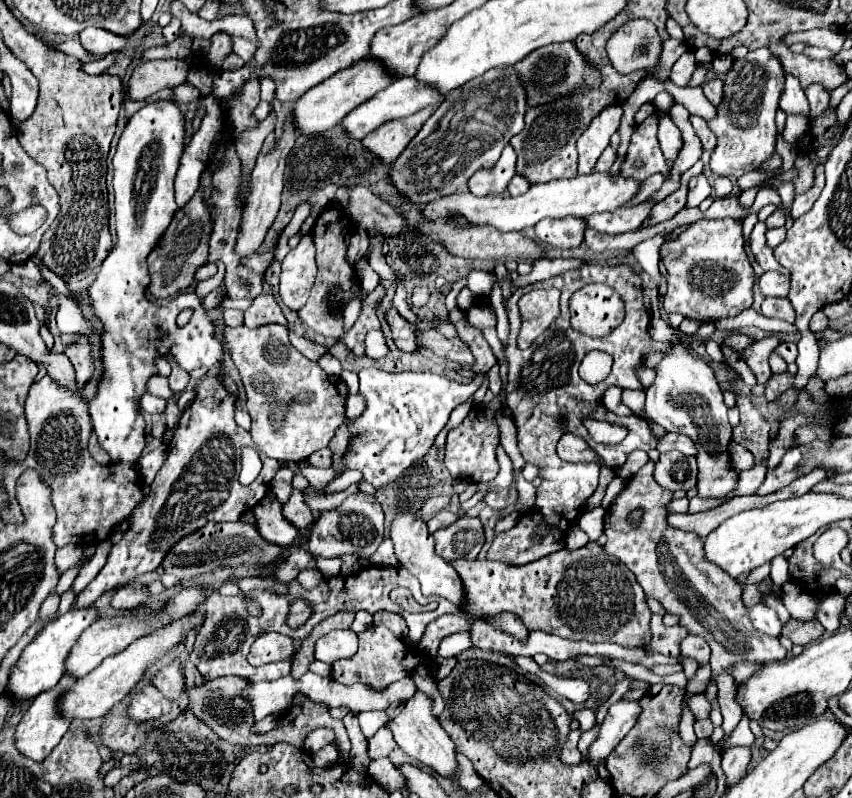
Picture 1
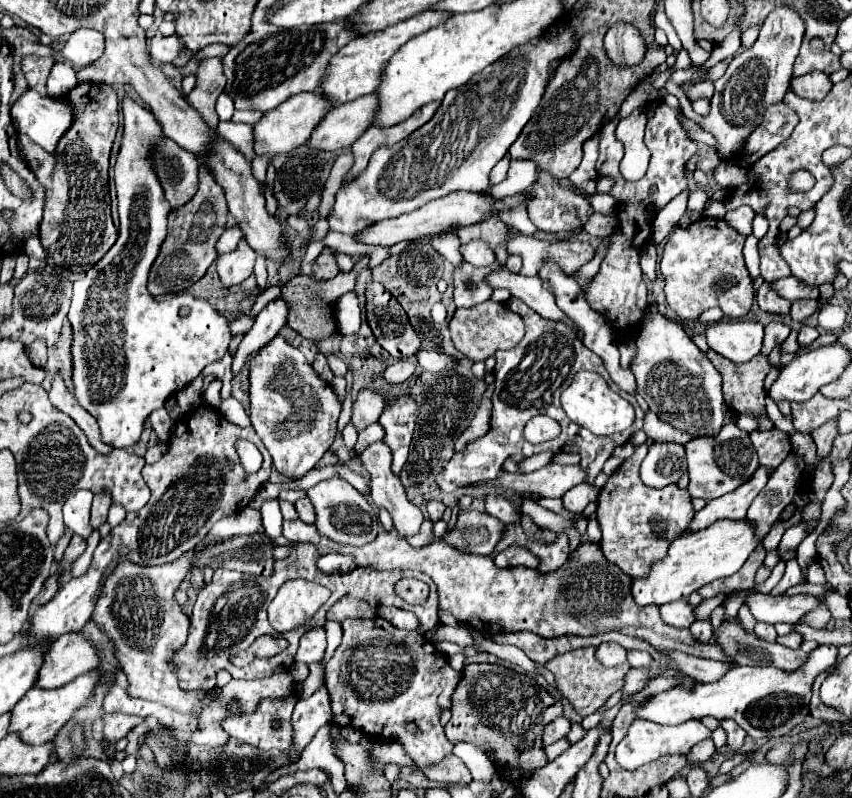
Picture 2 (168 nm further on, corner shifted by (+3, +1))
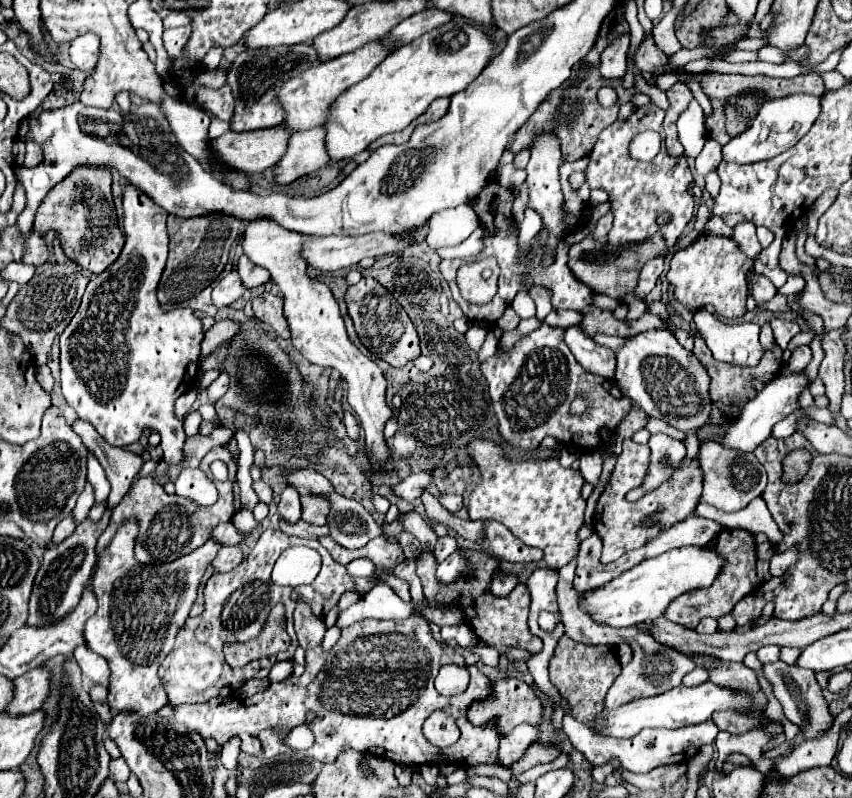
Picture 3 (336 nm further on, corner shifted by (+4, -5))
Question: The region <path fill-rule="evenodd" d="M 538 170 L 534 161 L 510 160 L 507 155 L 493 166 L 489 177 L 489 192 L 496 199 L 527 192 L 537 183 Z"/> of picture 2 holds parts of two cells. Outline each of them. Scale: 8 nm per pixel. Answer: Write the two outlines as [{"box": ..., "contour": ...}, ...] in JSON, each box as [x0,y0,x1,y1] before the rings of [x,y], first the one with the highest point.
[{"box":[489,155,510,187],"contour":[[[508,155],[506,157],[503,157],[501,161],[498,161],[498,163],[493,166],[493,170],[489,177],[491,187],[505,180],[509,166],[510,158],[508,157]]]},{"box":[489,160,538,199],"contour":[[[510,160],[506,178],[489,189],[496,199],[502,199],[519,192],[527,192],[538,181],[537,164],[534,161]]]}]

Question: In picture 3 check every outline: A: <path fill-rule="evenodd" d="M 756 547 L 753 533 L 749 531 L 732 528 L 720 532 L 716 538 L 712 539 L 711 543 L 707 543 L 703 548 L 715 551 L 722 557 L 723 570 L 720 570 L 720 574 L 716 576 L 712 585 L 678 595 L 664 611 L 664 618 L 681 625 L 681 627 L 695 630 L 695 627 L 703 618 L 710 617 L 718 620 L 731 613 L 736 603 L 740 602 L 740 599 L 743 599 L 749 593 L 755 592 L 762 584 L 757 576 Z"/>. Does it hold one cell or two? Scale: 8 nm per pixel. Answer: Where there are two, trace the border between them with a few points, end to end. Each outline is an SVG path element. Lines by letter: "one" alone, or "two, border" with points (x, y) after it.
A: one

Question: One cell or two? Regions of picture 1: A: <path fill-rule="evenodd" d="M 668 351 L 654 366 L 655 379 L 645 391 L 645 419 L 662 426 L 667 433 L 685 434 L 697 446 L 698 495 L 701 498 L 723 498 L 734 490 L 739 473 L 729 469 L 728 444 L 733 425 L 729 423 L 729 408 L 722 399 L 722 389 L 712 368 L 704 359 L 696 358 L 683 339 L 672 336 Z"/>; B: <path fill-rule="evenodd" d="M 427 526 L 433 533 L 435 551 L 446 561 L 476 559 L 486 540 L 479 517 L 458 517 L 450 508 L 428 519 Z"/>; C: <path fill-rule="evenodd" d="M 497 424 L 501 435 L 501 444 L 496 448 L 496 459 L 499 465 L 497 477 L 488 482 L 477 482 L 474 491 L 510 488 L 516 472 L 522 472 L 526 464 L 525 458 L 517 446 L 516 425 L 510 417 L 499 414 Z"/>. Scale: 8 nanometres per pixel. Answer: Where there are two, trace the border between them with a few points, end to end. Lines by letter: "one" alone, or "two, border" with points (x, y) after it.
A: one
B: two, border (458, 518), (447, 526), (432, 532)
C: two, border (501, 444), (501, 447), (511, 461), (514, 473)

